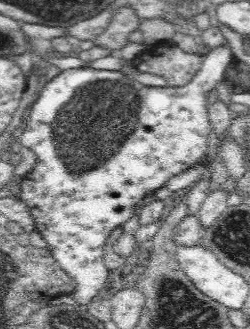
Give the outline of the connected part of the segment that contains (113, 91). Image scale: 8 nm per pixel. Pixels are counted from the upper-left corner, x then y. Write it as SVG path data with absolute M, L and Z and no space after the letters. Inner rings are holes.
M226 41L222 46L210 46L210 50L202 57L200 70L193 76L193 80L180 87L152 88L152 86L143 86L135 81L132 77L121 72L108 70L94 70L94 68L76 68L66 70L58 74L54 79L40 86L40 93L35 102L30 104L24 122L26 130L22 132L20 138L16 138L16 145L23 145L34 154L36 154L36 163L32 171L26 174L21 182L21 199L28 203L32 216L35 220L35 228L42 233L43 238L47 241L55 260L68 271L70 277L76 281L76 290L72 294L80 304L89 303L102 288L106 280L108 269L104 266L102 255L104 254L103 245L112 230L134 217L136 211L143 206L144 198L153 194L159 188L165 186L166 182L180 172L192 168L198 164L200 159L206 154L208 144L208 134L211 132L211 125L208 119L205 105L207 104L207 93L212 90L218 82L224 82L225 72L229 65L234 63L234 52L232 46Z

